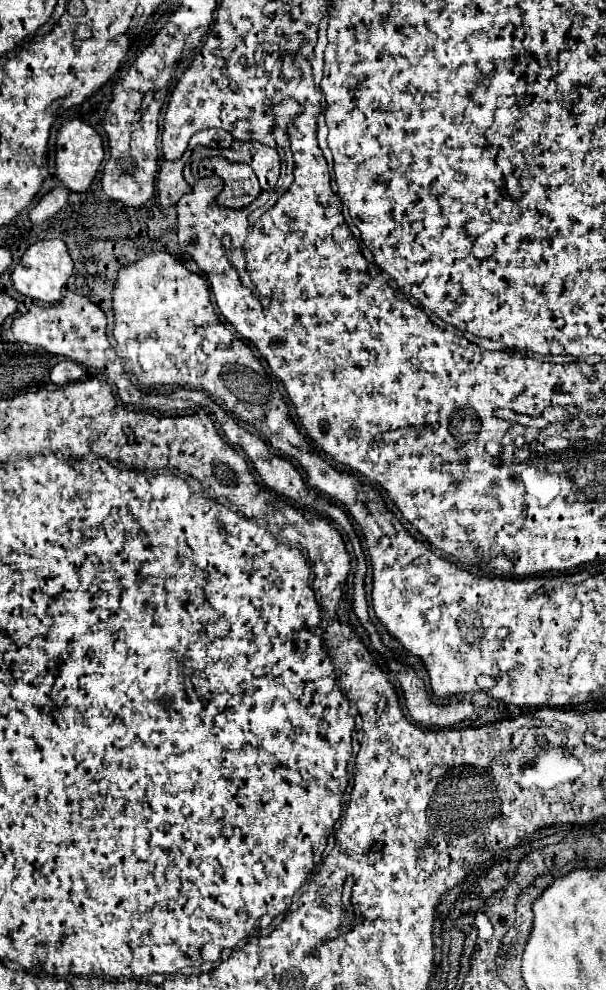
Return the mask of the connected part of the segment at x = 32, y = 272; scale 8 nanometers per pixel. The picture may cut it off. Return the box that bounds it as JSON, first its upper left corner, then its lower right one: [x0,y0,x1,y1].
[11,239,73,303]

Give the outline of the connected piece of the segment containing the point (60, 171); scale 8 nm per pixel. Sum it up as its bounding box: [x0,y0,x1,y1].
[57,119,103,193]

